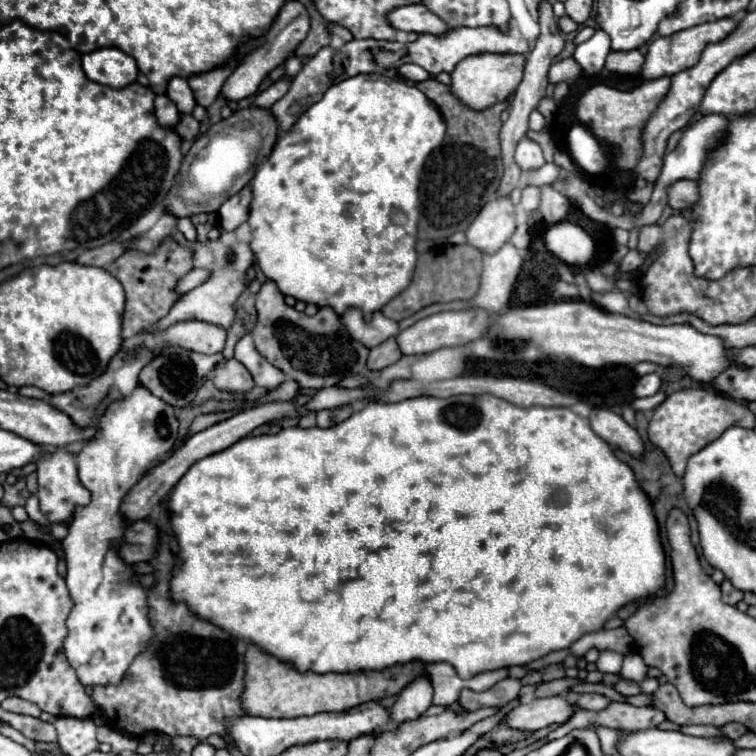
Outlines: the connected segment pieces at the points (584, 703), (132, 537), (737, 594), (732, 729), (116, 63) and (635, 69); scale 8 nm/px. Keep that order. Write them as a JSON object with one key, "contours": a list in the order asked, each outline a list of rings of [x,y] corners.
{"contours":[[[[582,693],[578,697],[578,707],[580,709],[594,709],[594,711],[600,711],[604,707],[608,707],[608,699],[604,695],[598,695],[598,693]]],[[[142,519],[126,529],[122,543],[118,547],[118,555],[126,563],[148,561],[154,557],[156,545],[158,545],[158,529],[148,519]]],[[[724,581],[720,587],[722,587],[722,599],[724,599],[724,603],[728,603],[728,605],[736,605],[736,603],[742,599],[742,595],[744,595],[742,591],[734,589],[730,581]]],[[[728,723],[728,725],[724,725],[722,727],[722,733],[728,737],[728,739],[738,739],[738,737],[742,737],[744,733],[746,733],[746,727],[742,725],[742,723]]],[[[106,47],[86,53],[82,57],[82,67],[88,79],[114,89],[126,87],[134,83],[138,77],[136,61],[116,47]]],[[[612,51],[606,59],[606,69],[614,73],[626,73],[626,75],[638,75],[644,63],[644,55],[640,51]]]]}

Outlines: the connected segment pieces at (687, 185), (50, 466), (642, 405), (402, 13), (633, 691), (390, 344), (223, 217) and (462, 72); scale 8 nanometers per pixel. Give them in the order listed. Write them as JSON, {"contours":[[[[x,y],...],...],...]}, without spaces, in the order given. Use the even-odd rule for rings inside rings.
{"contours":[[[[680,179],[668,187],[668,205],[676,211],[688,209],[698,201],[698,183],[690,179]]],[[[54,447],[52,451],[46,451],[38,461],[38,499],[42,511],[48,515],[50,521],[68,521],[72,517],[72,511],[76,505],[88,505],[90,503],[90,491],[82,487],[76,475],[76,457],[64,447]]],[[[658,391],[652,397],[644,397],[644,399],[634,399],[632,401],[632,409],[634,411],[652,411],[654,407],[658,407],[662,401],[666,399],[666,395],[662,391]]],[[[422,3],[392,9],[388,13],[388,23],[400,31],[416,31],[432,35],[444,35],[450,29],[438,15],[432,15]]],[[[618,679],[614,685],[612,685],[618,693],[622,693],[622,695],[638,695],[640,693],[640,685],[638,683],[634,683],[634,681],[628,681],[628,679]]],[[[396,337],[386,339],[384,343],[380,343],[378,347],[370,349],[370,357],[368,357],[368,369],[382,369],[388,367],[392,363],[396,363],[402,357],[400,347],[396,343]]],[[[244,187],[240,193],[226,199],[224,205],[218,211],[218,215],[220,215],[220,231],[224,231],[224,233],[234,231],[242,223],[246,223],[248,221],[250,201],[252,201],[250,187]]],[[[470,55],[462,59],[452,71],[452,93],[472,109],[486,109],[498,101],[508,99],[520,85],[524,71],[524,55]]]]}

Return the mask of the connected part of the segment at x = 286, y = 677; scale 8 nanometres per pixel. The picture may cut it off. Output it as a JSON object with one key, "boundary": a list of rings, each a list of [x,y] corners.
{"boundary":[[[250,645],[244,653],[244,691],[240,695],[240,705],[248,715],[272,717],[272,719],[294,719],[302,715],[316,715],[324,711],[346,711],[366,701],[376,701],[388,695],[398,695],[410,681],[426,675],[424,663],[410,661],[404,665],[394,665],[382,671],[358,671],[358,673],[298,673],[292,665],[282,663],[258,647]]]}

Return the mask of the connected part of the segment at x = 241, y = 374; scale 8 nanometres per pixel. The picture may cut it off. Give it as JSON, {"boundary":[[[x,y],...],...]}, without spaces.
{"boundary":[[[228,359],[216,363],[212,371],[212,381],[218,389],[228,389],[228,391],[250,391],[254,387],[250,371],[238,361],[238,359]]]}

